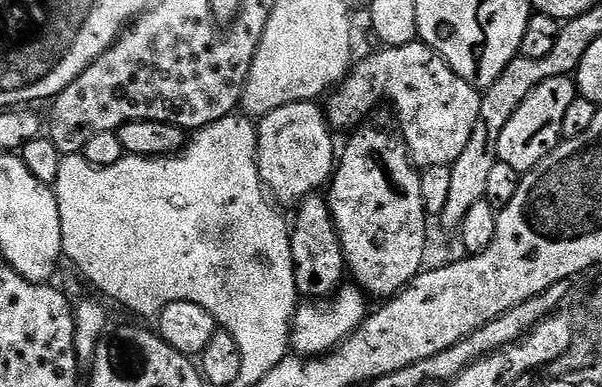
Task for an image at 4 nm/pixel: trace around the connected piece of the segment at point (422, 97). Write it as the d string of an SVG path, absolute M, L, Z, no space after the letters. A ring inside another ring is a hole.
M421 42L371 51L359 64L357 61L351 67L346 79L337 85L329 96L330 105L325 105L324 111L331 129L334 130L357 129L375 111L373 108L382 99L386 99L394 107L392 112L400 125L400 135L419 169L452 165L456 162L456 158L460 158L460 154L464 154L464 146L468 146L468 138L472 138L472 130L476 130L476 118L480 118L482 101L482 92L479 89L464 82L464 78L456 75L448 66L448 62L444 62L439 52L432 51L427 44Z

